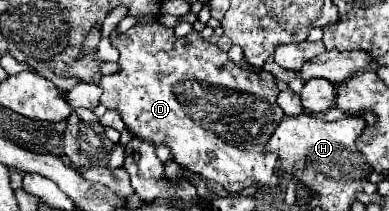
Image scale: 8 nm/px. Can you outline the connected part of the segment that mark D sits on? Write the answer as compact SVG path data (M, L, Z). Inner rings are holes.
M160 22L134 26L122 36L118 36L114 30L110 38L114 48L120 52L118 64L122 70L102 78L102 104L106 108L116 108L122 114L128 132L152 142L154 146L168 144L176 164L220 184L230 194L240 194L244 186L260 186L262 190L274 190L280 186L280 180L274 174L278 154L272 154L266 148L272 130L276 130L280 118L284 118L284 112L276 102L280 90L270 72L252 74L230 62L226 52L204 40L200 32L190 32L184 38L176 38L174 32L164 28ZM210 152L214 158L208 156Z

